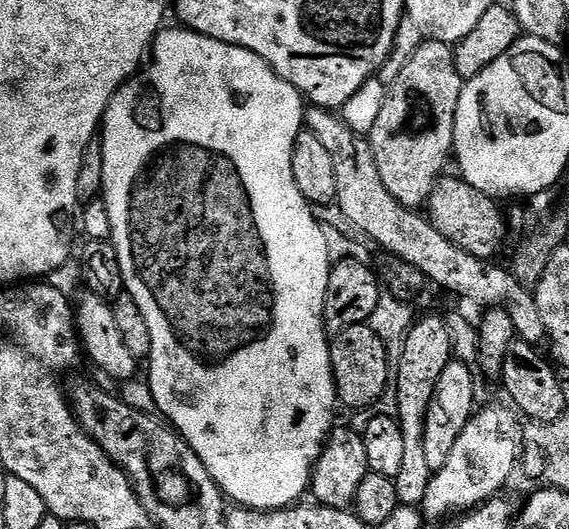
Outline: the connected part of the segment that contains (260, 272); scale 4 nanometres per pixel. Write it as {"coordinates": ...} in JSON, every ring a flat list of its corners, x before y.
{"coordinates":[[167,27,156,33,149,50,149,64,116,91,101,122,105,163,101,201,107,206,112,225,110,242,115,246,117,259,121,259,123,288,133,303,141,307,141,315,145,315,145,323,149,326,151,370,145,377,151,386,156,410,174,426,179,436,186,439,228,499,247,509,285,509,296,504,302,493,308,492,311,472,315,470,315,461,323,452,324,442,333,428,331,416,337,406,335,376,331,370,331,341,323,323,323,304,333,268,333,254,323,234,324,226,315,222,312,206,301,195,291,166,295,140,305,129,305,101,253,51,209,39,186,27,174,28]]}

